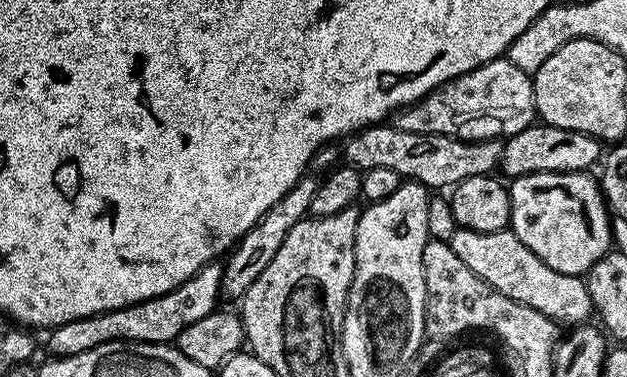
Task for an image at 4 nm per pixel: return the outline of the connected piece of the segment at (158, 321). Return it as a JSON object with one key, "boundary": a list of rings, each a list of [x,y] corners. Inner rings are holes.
{"boundary":[[[219,262],[206,264],[197,274],[193,274],[193,278],[189,278],[181,286],[177,286],[157,298],[130,304],[117,310],[102,312],[89,318],[77,318],[73,322],[65,322],[61,326],[50,329],[48,336],[51,337],[47,340],[47,348],[51,352],[48,353],[52,357],[85,354],[85,350],[93,350],[97,346],[117,342],[118,340],[126,340],[129,344],[171,344],[178,341],[181,330],[185,330],[185,326],[193,326],[193,322],[198,322],[201,318],[205,318],[205,314],[216,311],[218,304],[215,303],[221,300],[222,286],[223,264]]]}

